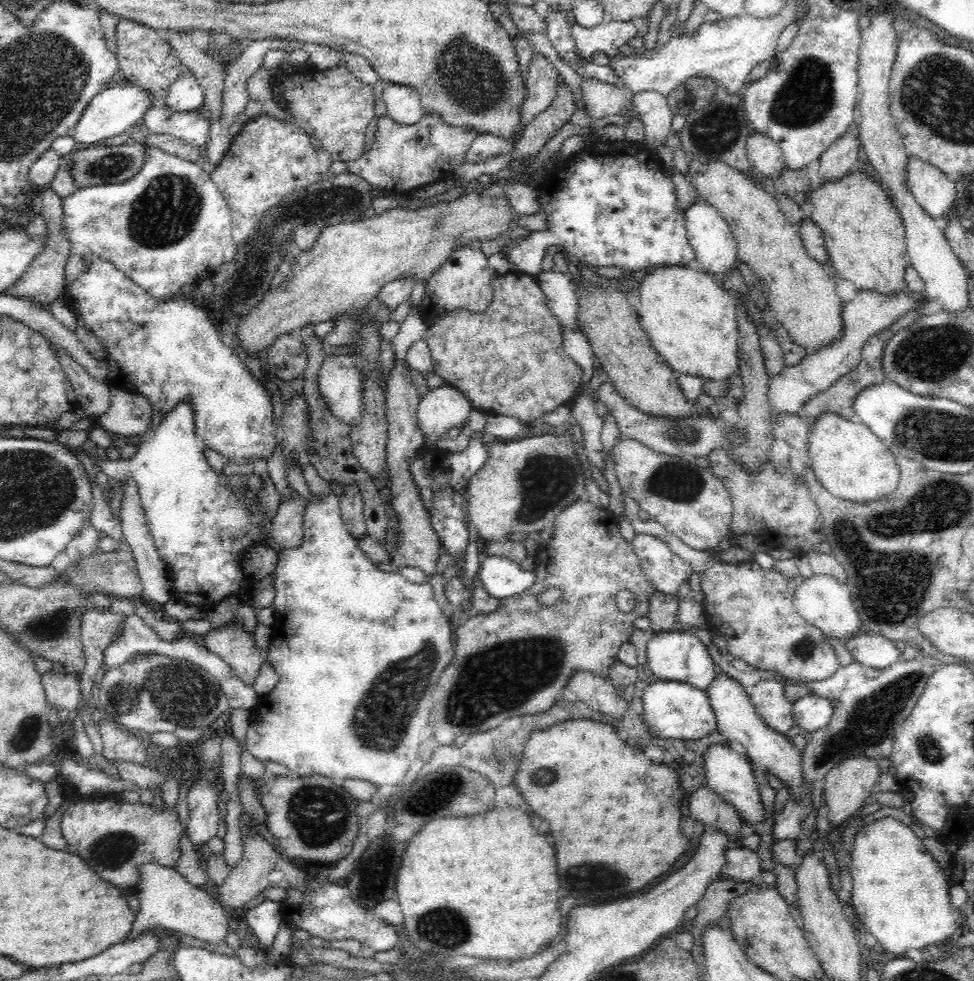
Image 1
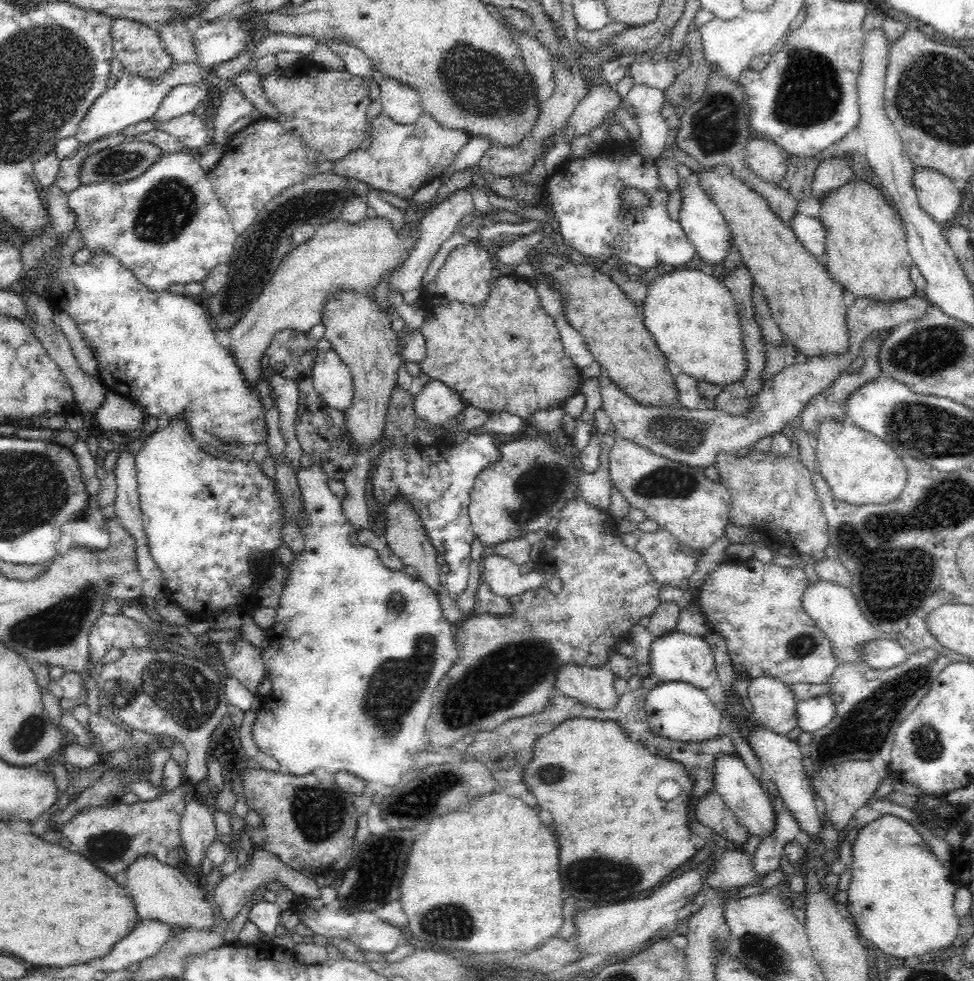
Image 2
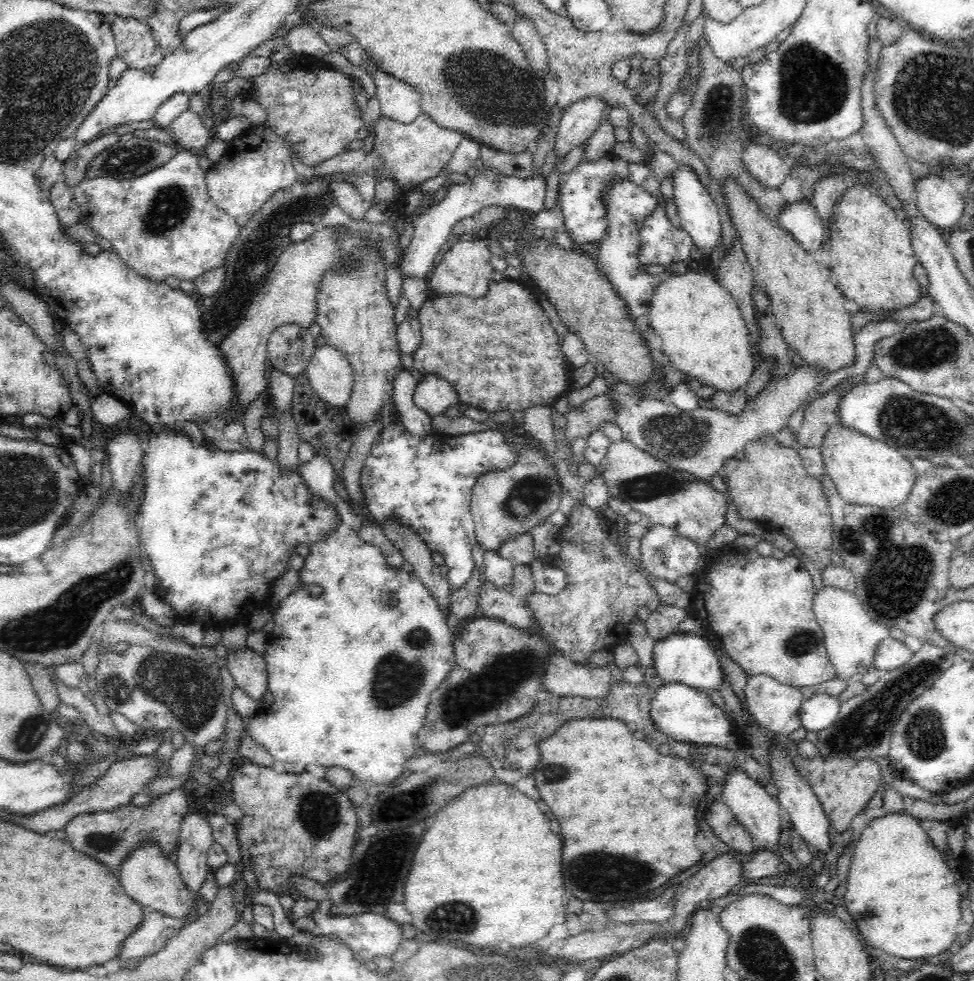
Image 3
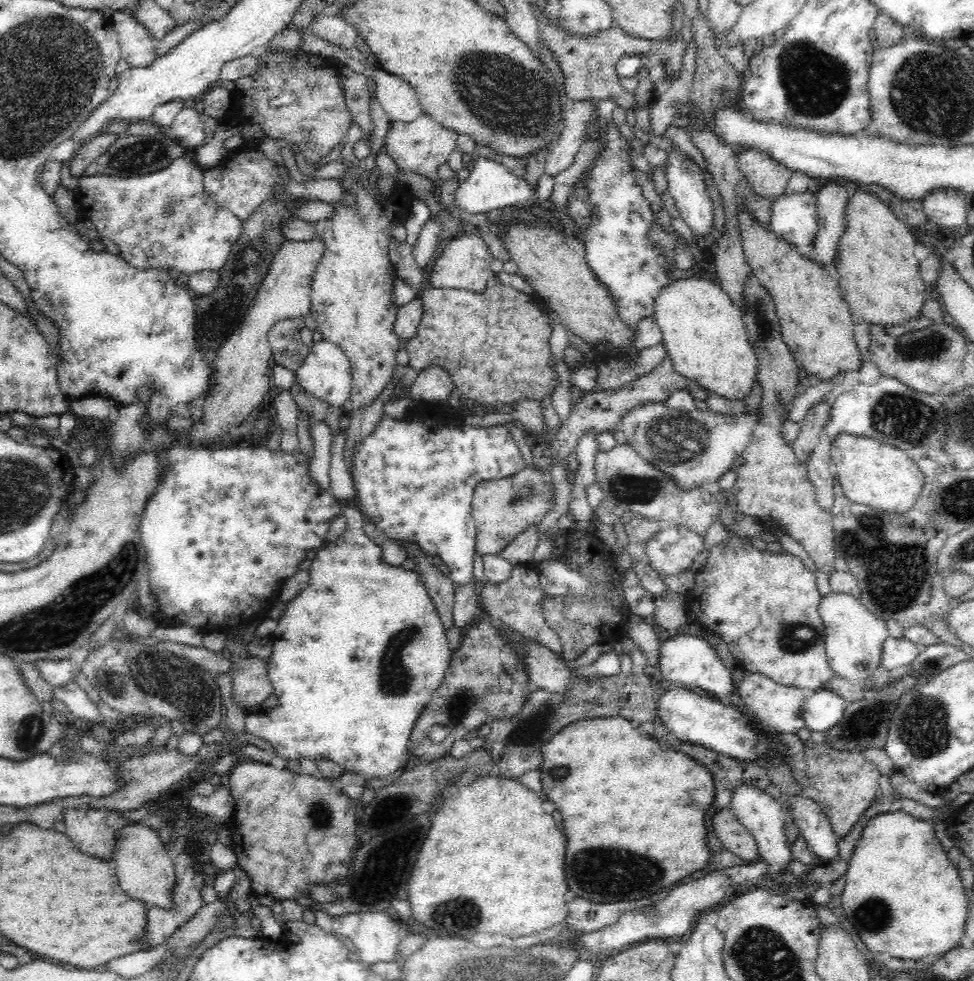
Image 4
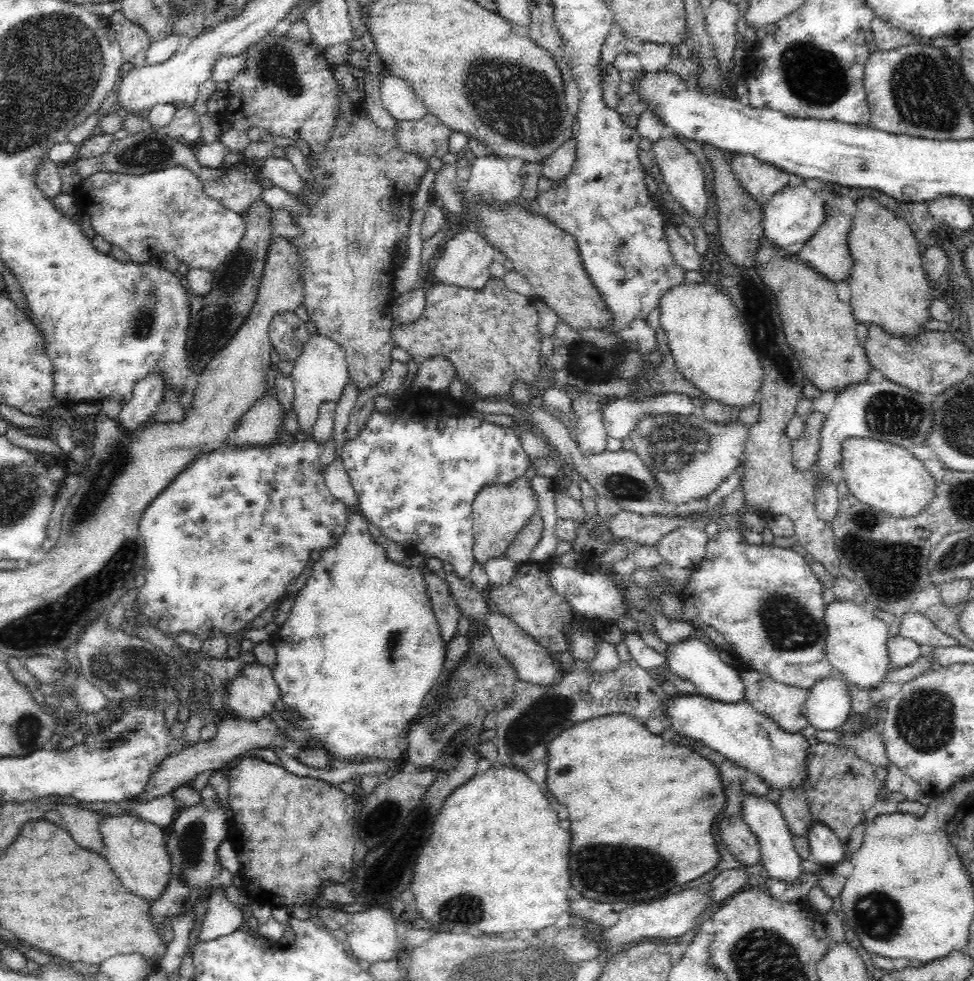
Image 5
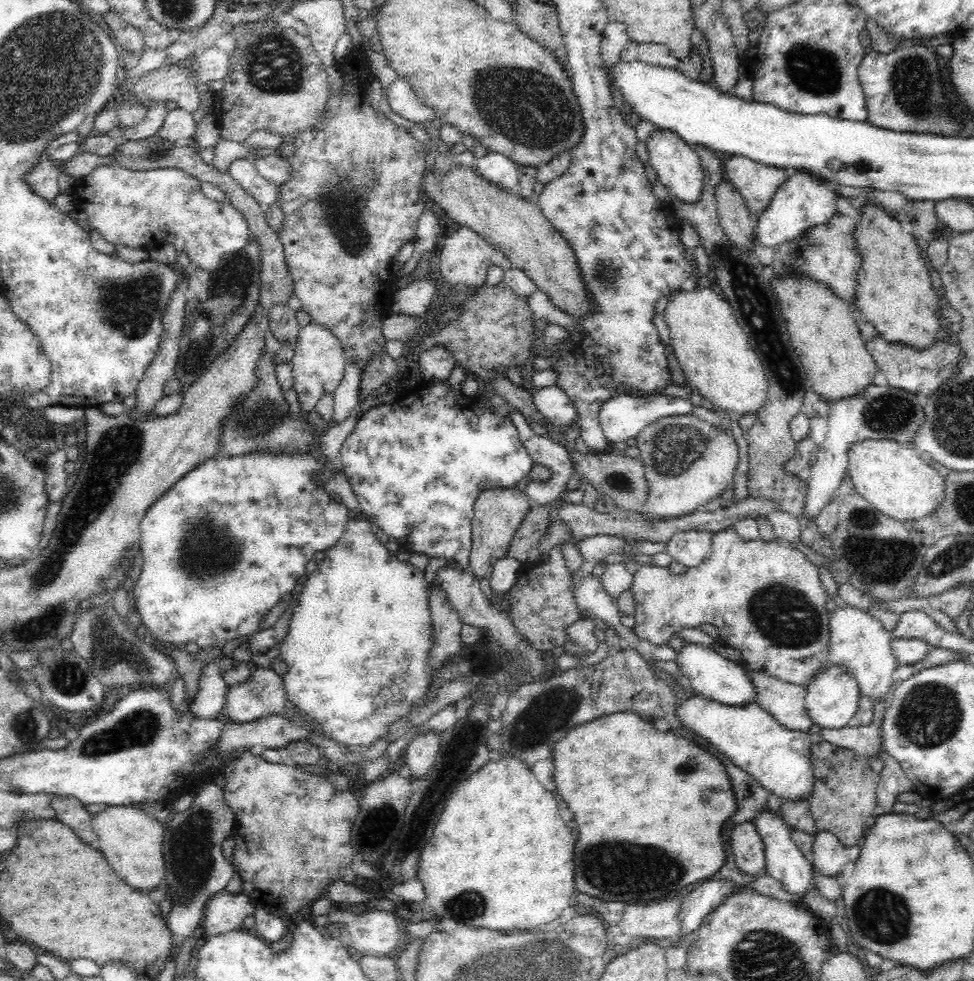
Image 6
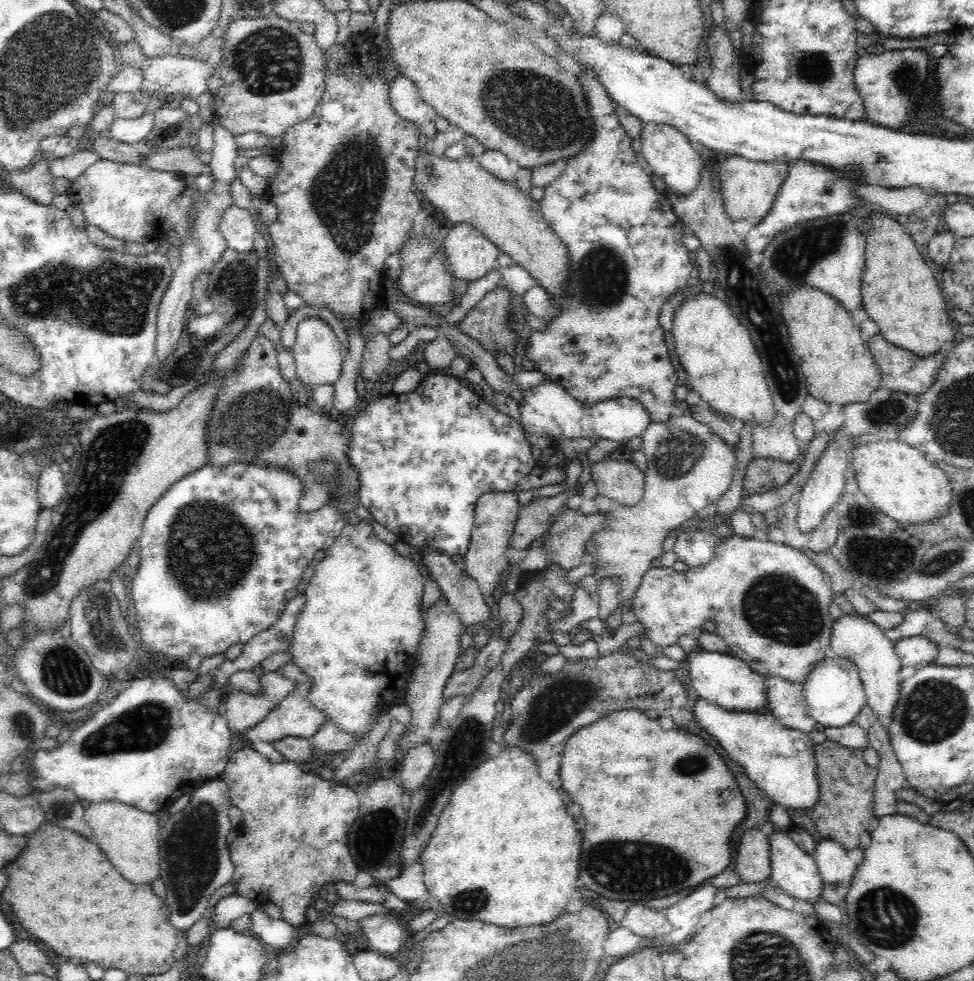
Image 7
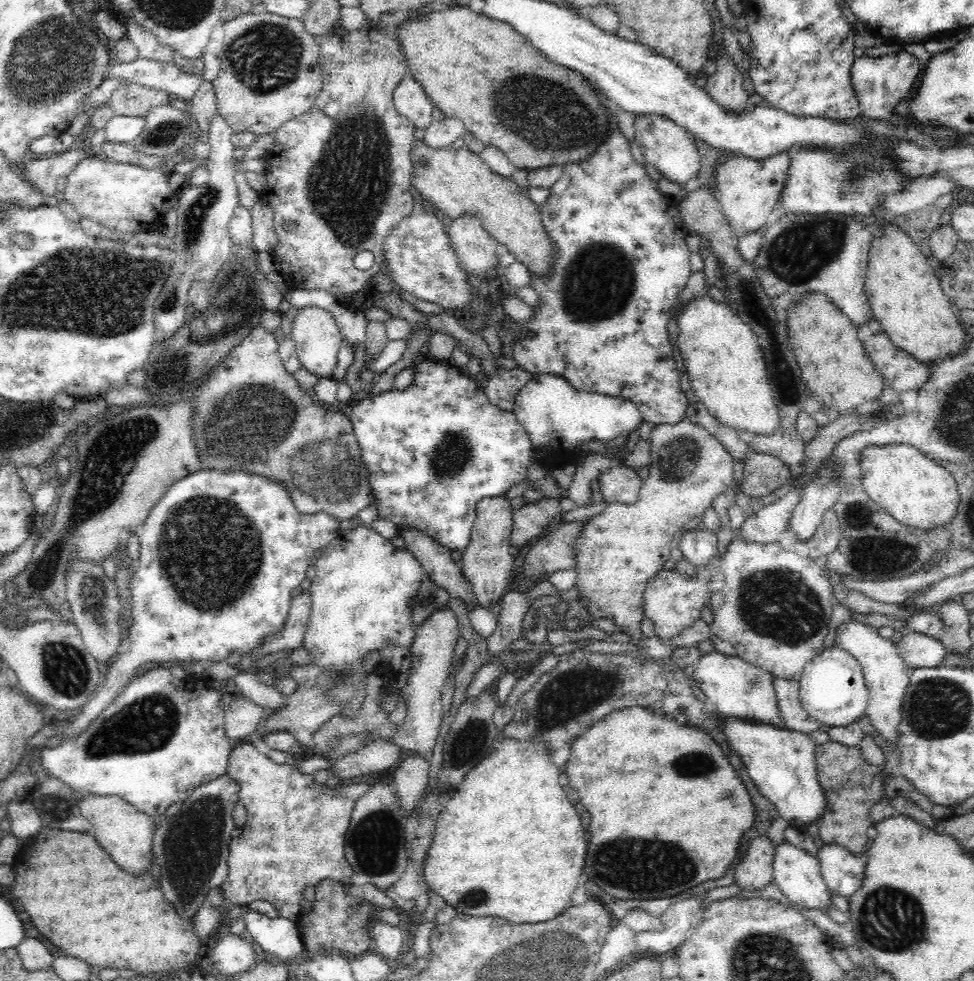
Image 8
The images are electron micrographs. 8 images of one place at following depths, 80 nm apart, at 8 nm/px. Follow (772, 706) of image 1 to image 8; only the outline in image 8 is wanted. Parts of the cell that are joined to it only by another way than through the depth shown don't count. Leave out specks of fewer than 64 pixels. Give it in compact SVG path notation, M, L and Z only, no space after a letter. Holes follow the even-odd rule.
M778 677L772 680L783 728L804 734L820 728L820 721L811 717L799 699L800 684L790 678Z

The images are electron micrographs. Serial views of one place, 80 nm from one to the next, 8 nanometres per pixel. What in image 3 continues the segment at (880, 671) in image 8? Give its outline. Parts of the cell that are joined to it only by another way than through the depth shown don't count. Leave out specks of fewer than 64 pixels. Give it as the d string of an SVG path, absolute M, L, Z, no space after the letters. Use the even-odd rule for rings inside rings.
M835 587L817 590L812 599L811 611L824 633L828 659L834 665L837 676L847 680L854 674L864 674L874 667L877 645L889 636L889 630L867 615L852 592Z

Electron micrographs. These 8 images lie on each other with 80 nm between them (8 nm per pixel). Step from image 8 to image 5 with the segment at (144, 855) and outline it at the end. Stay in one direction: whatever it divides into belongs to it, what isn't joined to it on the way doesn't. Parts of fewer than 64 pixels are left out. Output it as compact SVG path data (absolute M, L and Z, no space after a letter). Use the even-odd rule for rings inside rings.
M109 815L99 824L101 838L104 841L104 854L110 862L116 876L122 880L124 888L130 892L140 892L140 896L148 896L150 902L158 900L171 880L171 860L165 843L165 829L150 821L142 821L135 817Z

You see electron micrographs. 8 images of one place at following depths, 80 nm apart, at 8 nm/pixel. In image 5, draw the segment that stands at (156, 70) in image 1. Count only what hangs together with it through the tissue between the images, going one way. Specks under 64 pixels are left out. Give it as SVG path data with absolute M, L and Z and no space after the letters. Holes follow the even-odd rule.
M117 9L112 16L108 17L108 25L116 34L119 48L121 49L121 54L123 56L123 63L132 63L134 67L144 67L146 56L148 56L148 50L150 50L152 44L150 37L148 37L148 34L144 29L140 25L134 24L131 20L125 18L120 9Z

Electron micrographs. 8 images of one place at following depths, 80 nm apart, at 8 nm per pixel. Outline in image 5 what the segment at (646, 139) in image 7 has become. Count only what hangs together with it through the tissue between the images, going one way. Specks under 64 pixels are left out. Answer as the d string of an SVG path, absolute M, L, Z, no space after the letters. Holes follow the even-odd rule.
M674 138L658 139L658 142L652 148L656 152L656 162L660 166L660 174L662 174L662 180L668 187L668 192L674 196L676 202L680 203L686 214L693 216L701 223L710 206L709 196L704 190L705 182L702 166L698 163L696 155L686 150L682 143Z

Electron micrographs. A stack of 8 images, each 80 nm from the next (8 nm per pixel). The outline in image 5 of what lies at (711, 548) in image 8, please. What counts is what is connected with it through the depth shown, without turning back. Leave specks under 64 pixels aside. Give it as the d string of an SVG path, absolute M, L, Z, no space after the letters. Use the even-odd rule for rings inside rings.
M681 525L654 544L661 563L676 569L694 567L704 559L709 542L702 527Z

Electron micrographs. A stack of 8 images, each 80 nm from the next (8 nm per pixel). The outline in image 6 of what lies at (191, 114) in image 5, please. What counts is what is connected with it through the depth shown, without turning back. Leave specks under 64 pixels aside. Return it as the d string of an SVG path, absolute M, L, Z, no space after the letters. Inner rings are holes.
M176 108L168 112L164 124L156 132L161 139L169 140L170 143L190 143L192 144L196 134L197 123L193 114Z

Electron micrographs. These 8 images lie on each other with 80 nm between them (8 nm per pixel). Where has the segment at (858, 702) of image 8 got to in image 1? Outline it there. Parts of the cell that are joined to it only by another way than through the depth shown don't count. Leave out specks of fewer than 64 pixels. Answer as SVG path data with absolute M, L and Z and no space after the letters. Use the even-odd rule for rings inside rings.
M812 694L792 703L791 711L795 724L804 732L814 732L836 716L834 704L828 697Z

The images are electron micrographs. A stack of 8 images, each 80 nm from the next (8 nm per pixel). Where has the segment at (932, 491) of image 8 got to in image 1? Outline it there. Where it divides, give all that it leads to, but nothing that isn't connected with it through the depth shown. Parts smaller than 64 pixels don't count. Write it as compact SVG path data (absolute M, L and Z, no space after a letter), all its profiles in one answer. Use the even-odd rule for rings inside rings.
M824 412L808 428L806 454L816 480L832 496L851 501L853 505L887 496L898 484L898 465L885 442L865 424Z

